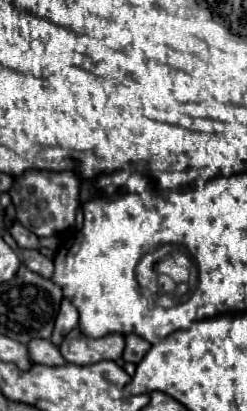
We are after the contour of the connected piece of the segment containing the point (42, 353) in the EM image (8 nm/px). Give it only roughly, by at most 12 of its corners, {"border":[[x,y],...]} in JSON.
{"border":[[49,339],[29,341],[33,363],[63,365],[65,359]]}

